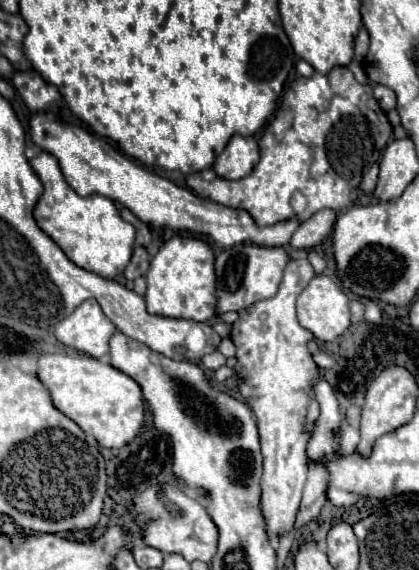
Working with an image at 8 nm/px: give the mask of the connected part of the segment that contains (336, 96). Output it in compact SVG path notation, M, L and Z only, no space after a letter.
M334 67L328 75L314 73L308 79L298 77L284 91L278 111L274 113L272 121L266 125L262 133L260 161L250 175L238 181L228 181L218 177L210 167L188 175L186 185L202 199L248 211L258 227L274 225L288 219L296 219L304 223L316 211L326 207L334 211L344 211L364 195L360 191L360 183L366 171L366 155L368 155L368 169L370 169L374 163L380 161L380 155L390 135L392 135L392 125L386 119L386 113L374 101L372 87L360 85L348 67Z

